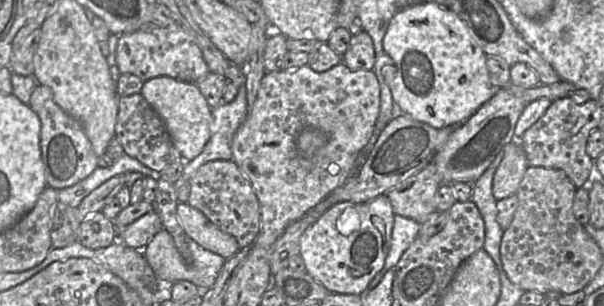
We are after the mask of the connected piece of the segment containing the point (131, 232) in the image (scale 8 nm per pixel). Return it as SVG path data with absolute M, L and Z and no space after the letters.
M153 210L131 223L125 228L120 228L119 239L133 249L143 250L148 242L163 229L159 215Z

